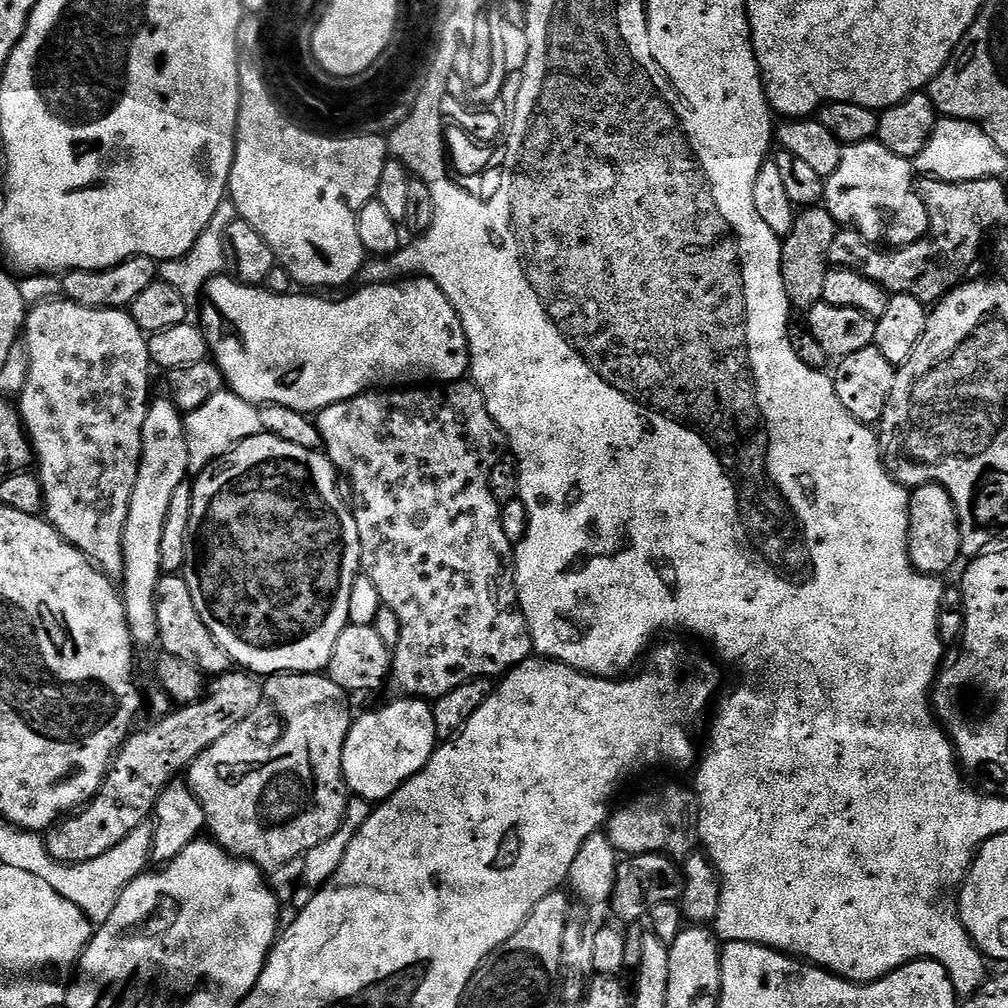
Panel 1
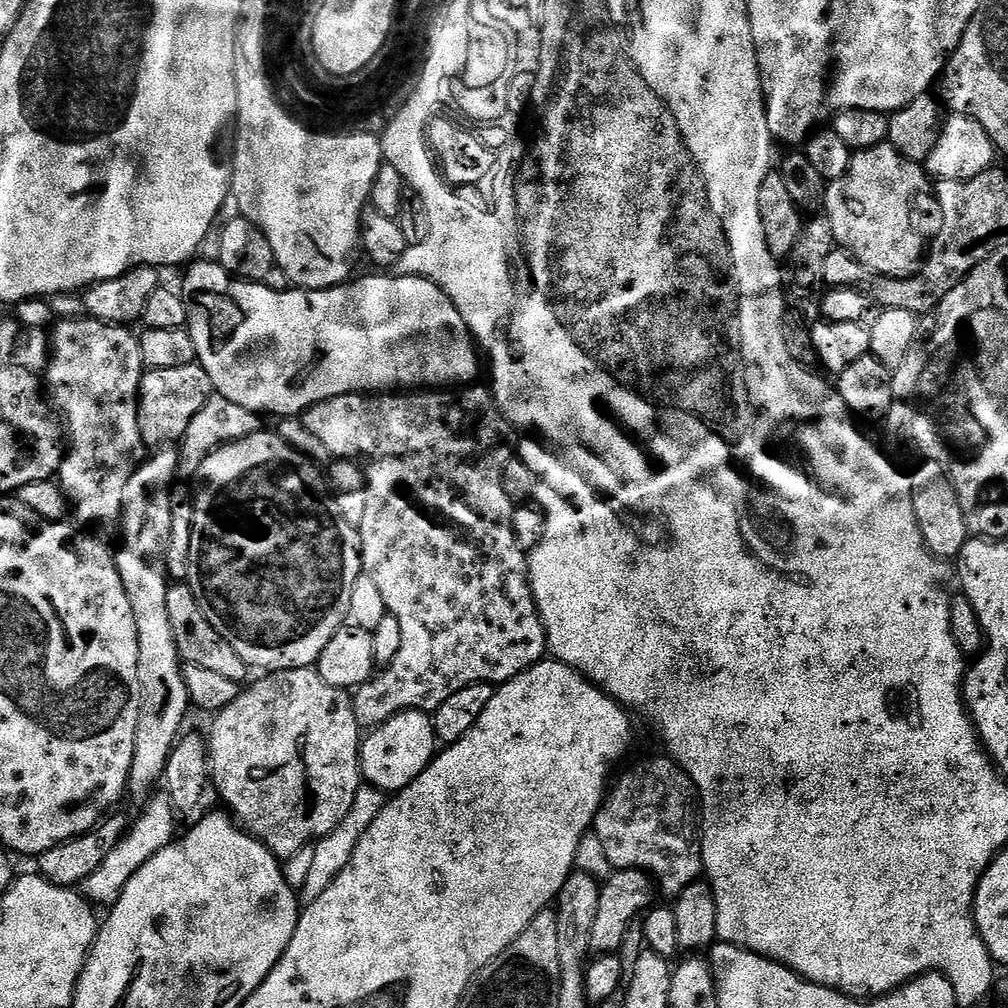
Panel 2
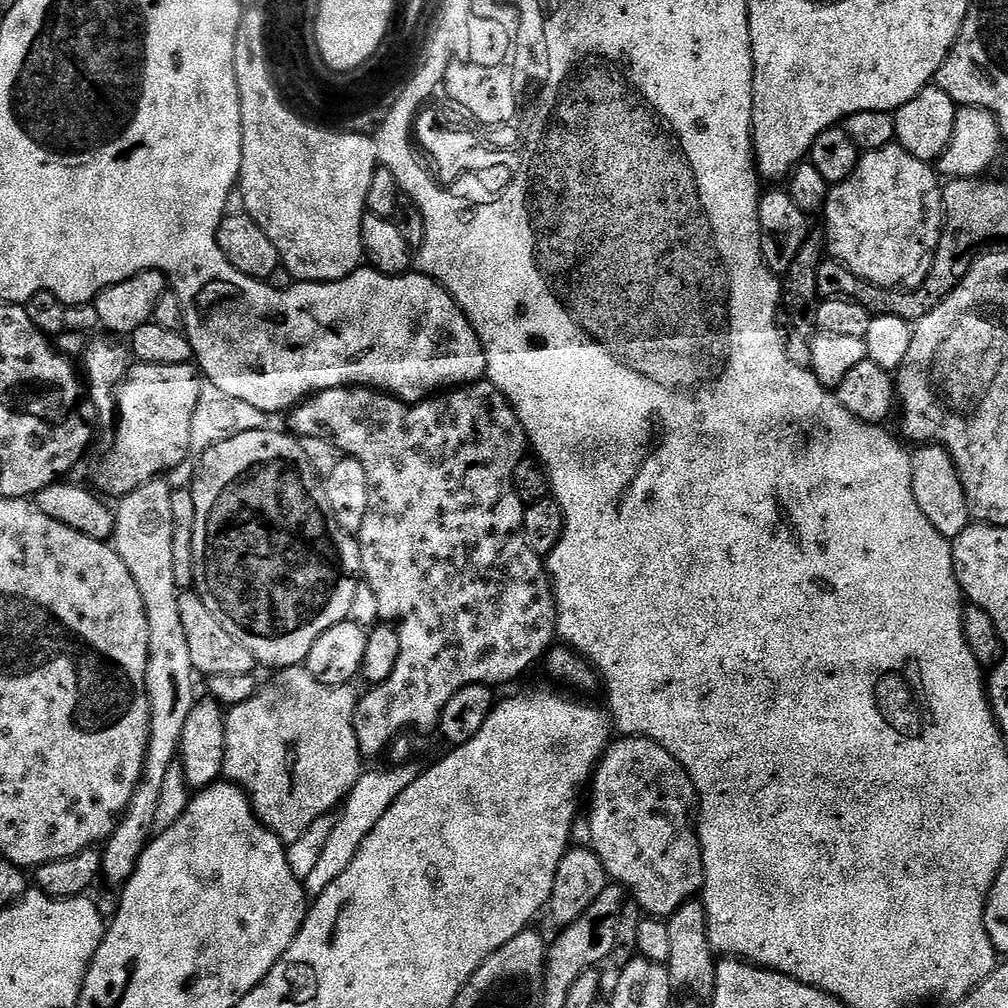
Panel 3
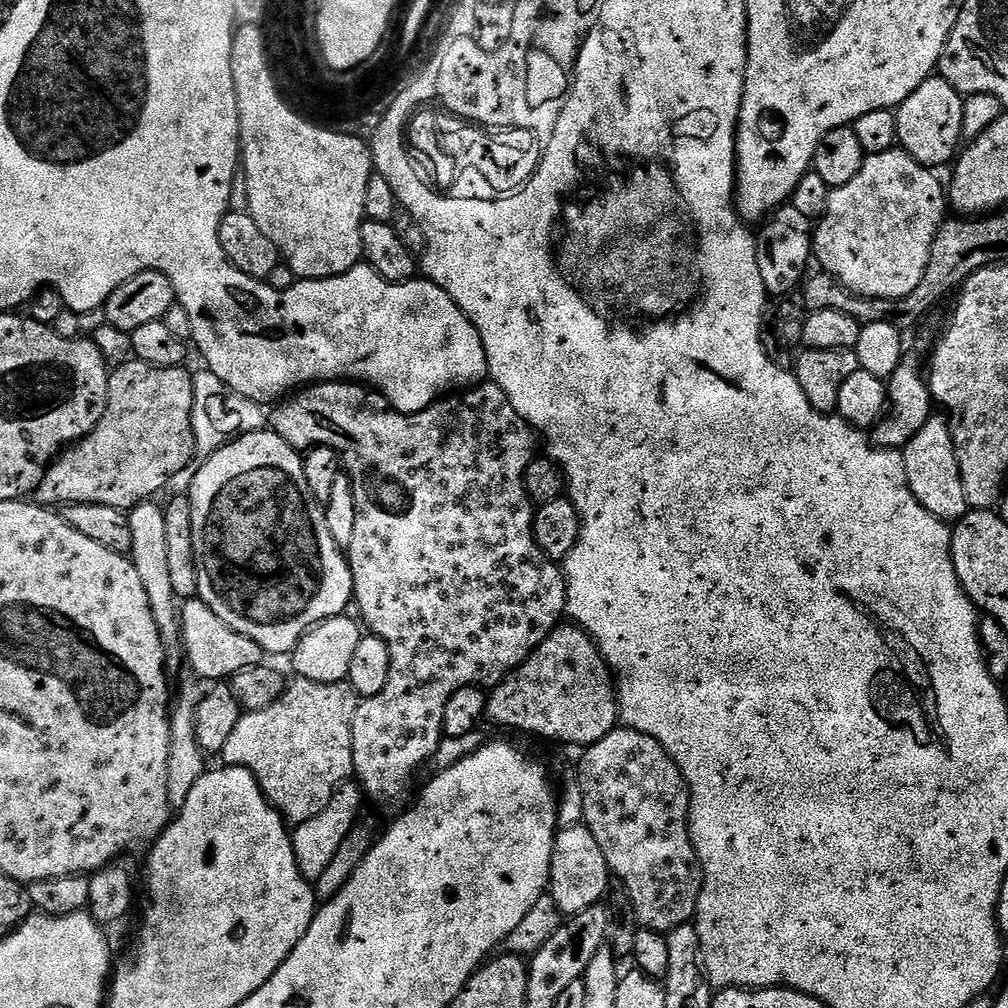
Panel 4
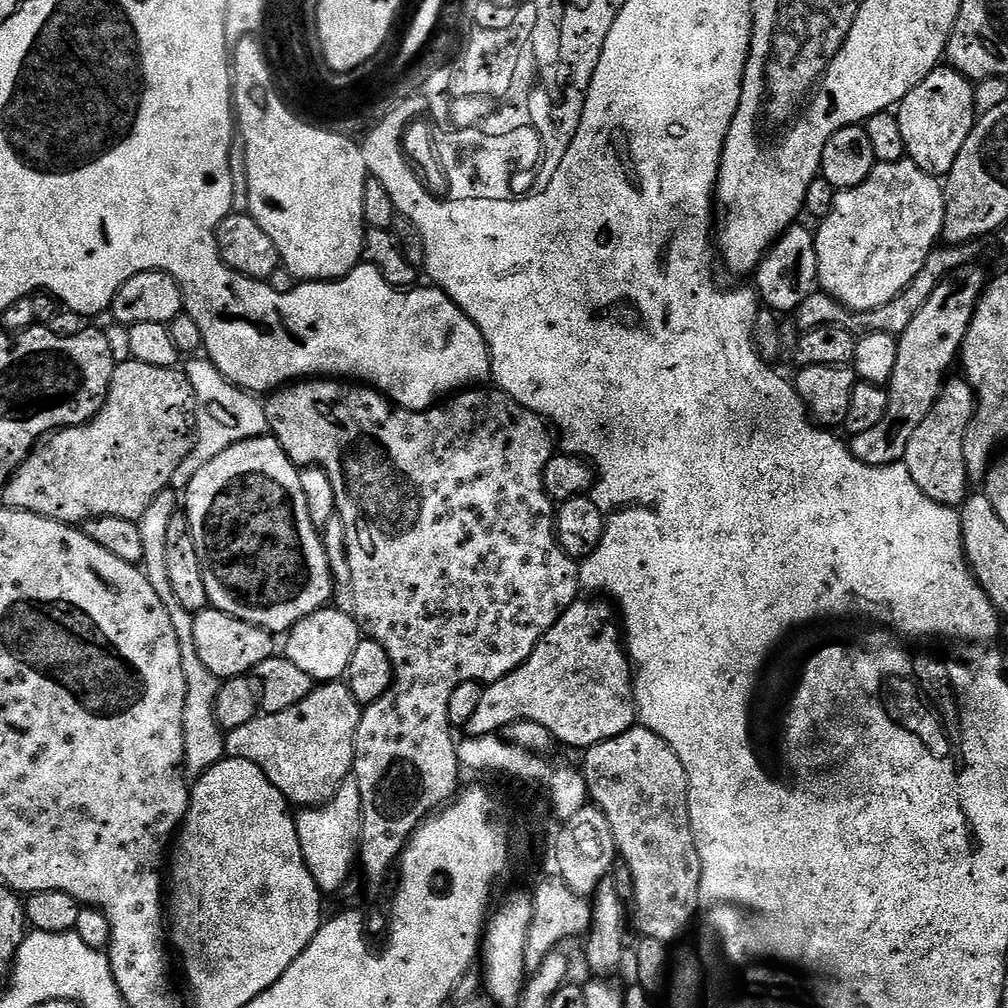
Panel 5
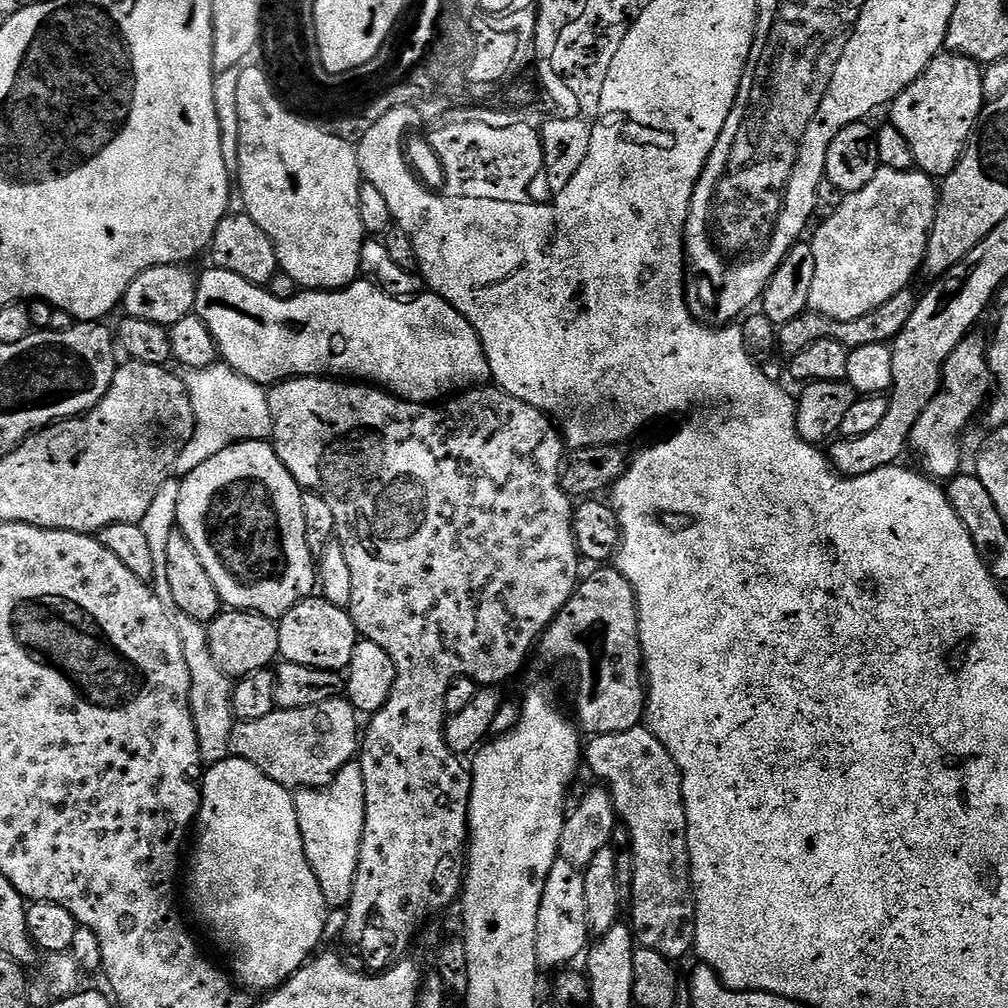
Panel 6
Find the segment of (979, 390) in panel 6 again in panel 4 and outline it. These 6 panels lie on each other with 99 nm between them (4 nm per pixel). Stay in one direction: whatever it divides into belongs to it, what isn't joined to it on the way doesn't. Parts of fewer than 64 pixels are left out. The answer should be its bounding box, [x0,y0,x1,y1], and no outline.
[902,414,969,522]

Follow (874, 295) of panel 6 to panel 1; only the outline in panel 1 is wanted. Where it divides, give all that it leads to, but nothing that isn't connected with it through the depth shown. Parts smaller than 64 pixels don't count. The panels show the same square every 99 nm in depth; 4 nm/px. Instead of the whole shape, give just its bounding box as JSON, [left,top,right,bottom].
[822,139,928,246]

